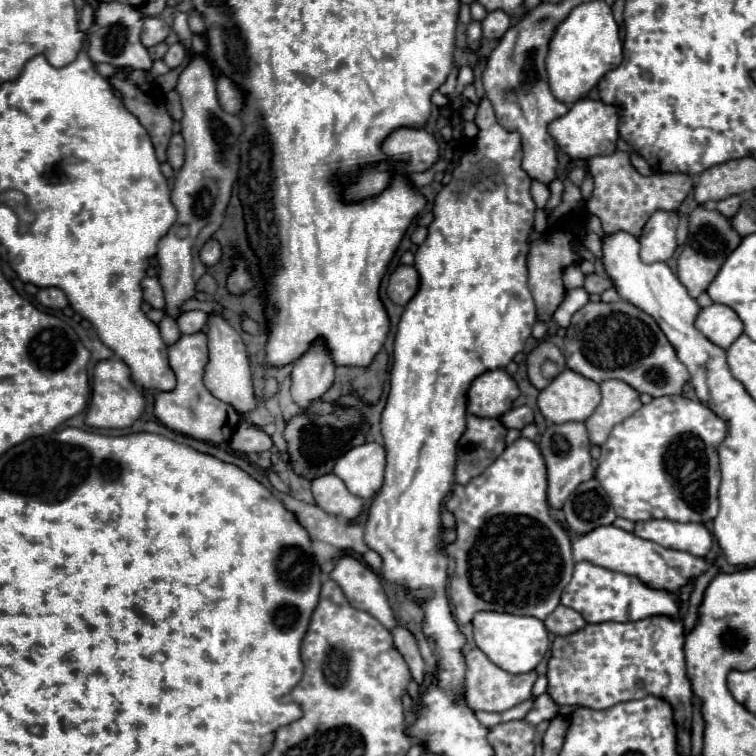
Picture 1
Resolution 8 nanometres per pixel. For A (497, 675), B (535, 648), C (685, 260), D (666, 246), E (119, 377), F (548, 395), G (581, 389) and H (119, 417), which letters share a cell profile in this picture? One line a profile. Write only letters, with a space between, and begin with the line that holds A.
A
B
C
D
E H
F G

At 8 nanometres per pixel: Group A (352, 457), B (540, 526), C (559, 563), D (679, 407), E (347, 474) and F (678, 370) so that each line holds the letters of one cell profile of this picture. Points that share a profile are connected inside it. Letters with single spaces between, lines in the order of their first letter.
A E
B C
D
F

